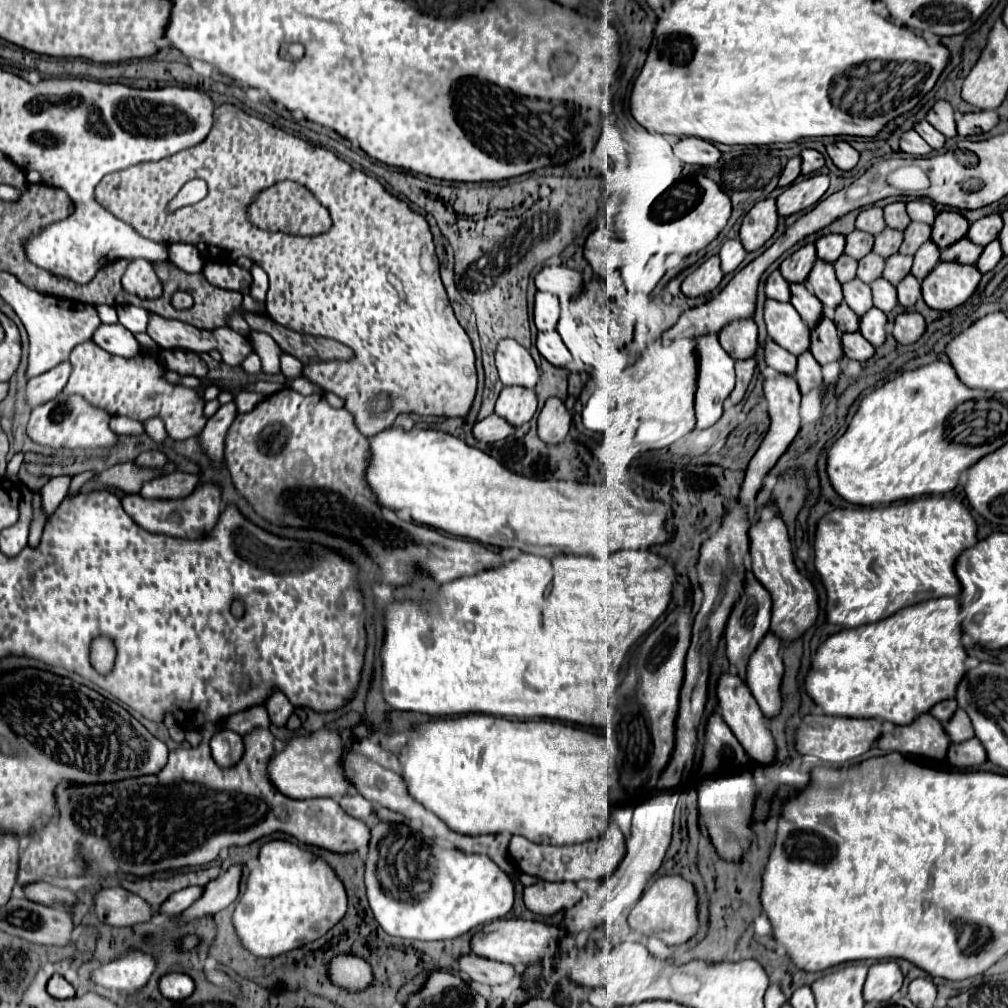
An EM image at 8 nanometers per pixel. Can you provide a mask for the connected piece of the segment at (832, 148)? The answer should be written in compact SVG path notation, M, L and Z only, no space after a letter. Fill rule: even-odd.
M843 140L829 144L829 146L827 146L827 154L831 156L833 164L835 164L839 170L845 170L845 172L847 172L847 170L853 170L855 164L859 162L859 152L857 152L851 144L847 144L847 142L843 142Z

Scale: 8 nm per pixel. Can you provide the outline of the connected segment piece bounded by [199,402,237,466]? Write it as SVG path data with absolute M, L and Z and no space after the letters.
M223 404L219 412L215 412L215 416L209 418L205 430L199 434L201 444L205 448L205 452L209 454L209 458L219 466L223 462L223 442L225 442L225 434L235 418L235 404Z

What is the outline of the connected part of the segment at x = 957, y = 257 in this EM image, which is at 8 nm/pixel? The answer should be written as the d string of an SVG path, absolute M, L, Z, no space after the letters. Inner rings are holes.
M961 238L961 242L949 246L949 250L941 250L941 260L957 264L977 264L981 252L983 252L981 246L975 246L967 238Z

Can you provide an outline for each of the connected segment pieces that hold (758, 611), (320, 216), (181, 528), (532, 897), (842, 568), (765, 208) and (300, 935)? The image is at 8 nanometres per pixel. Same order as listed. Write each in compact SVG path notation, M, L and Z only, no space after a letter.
M757 580L745 582L743 596L737 602L737 606L733 608L733 614L729 618L729 626L725 630L727 658L737 668L737 674L741 676L743 682L745 682L745 666L747 666L747 660L757 650L757 646L765 638L765 634L769 632L769 622L771 622L771 598L769 598L769 592L763 590L763 586Z
M281 180L271 188L261 190L247 210L249 222L261 230L289 232L295 236L317 236L331 228L329 210L301 184L291 180Z
M201 484L189 496L179 500L159 500L159 498L143 498L141 494L125 494L121 498L123 510L145 530L161 532L169 536L181 538L203 538L215 526L221 514L221 488L217 484Z
M537 882L525 888L523 900L531 912L551 916L571 904L571 894L573 904L577 904L583 896L583 892L577 890L577 886L571 882Z
M927 496L871 510L833 510L819 522L815 540L815 568L827 590L827 620L845 628L857 628L861 624L885 620L905 606L941 596L957 596L961 584L955 574L955 562L963 550L975 544L977 522L973 520L969 506L953 498Z
M767 198L765 202L757 202L753 210L743 218L741 224L741 244L747 252L759 250L777 230L777 208L775 200Z
M271 840L261 848L251 868L233 924L249 952L255 956L279 956L325 936L345 912L345 884L321 856L287 840Z

